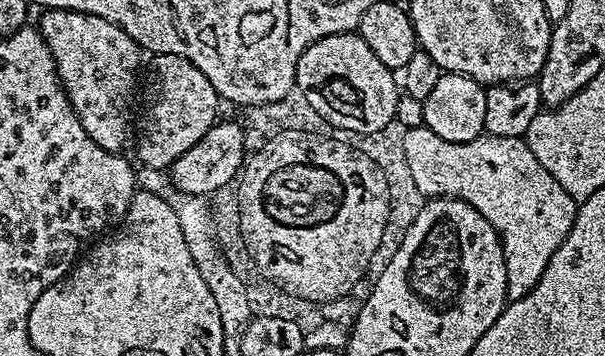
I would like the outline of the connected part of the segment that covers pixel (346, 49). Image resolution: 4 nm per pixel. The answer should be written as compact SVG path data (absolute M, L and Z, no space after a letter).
M342 32L333 34L329 38L321 38L313 42L301 54L297 62L297 74L295 75L295 88L309 98L313 109L317 110L321 117L328 120L332 129L337 130L341 124L384 124L396 119L398 102L401 97L401 88L397 83L397 76L369 50L369 46L355 32Z

